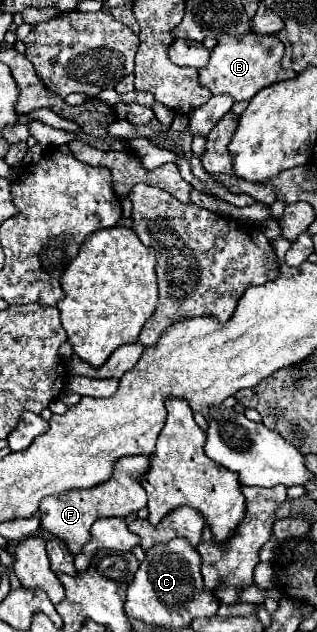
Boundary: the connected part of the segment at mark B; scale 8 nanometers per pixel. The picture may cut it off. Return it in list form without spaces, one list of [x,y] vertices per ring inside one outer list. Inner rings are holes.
[[[247,33],[243,37],[231,37],[223,34],[219,37],[217,47],[211,51],[209,65],[205,69],[199,69],[199,83],[213,95],[231,95],[237,103],[249,101],[261,89],[297,77],[295,71],[285,71],[281,67],[281,57],[283,43],[277,39],[277,35],[259,37],[257,33]]]

